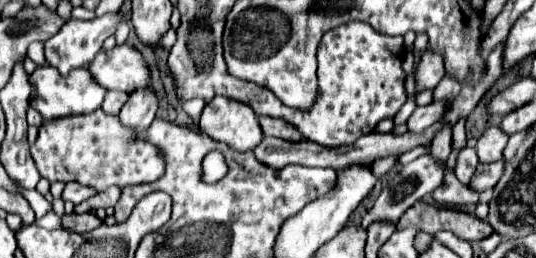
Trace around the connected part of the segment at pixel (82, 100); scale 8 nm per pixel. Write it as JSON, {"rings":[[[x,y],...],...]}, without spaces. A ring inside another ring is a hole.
{"rings":[[[44,64],[38,66],[32,74],[30,74],[30,84],[32,84],[32,96],[30,96],[30,106],[42,114],[44,120],[56,120],[56,118],[64,118],[64,116],[74,116],[74,114],[88,114],[94,112],[96,108],[100,108],[106,90],[100,88],[90,72],[86,68],[76,68],[72,72],[68,72],[66,76],[62,76],[56,68]]]}

